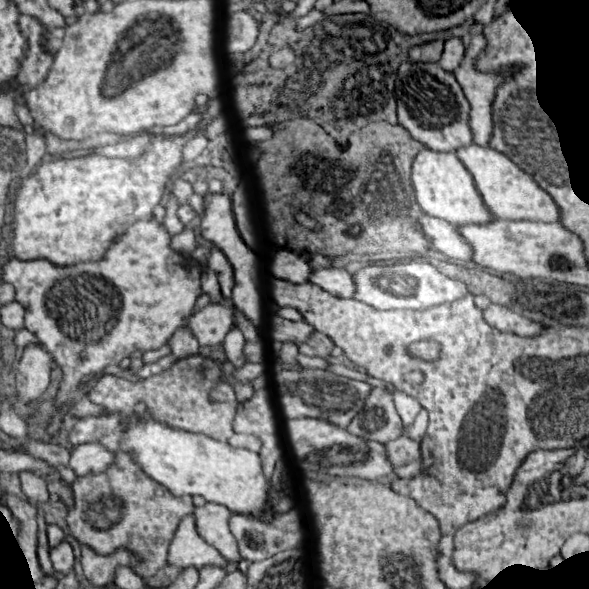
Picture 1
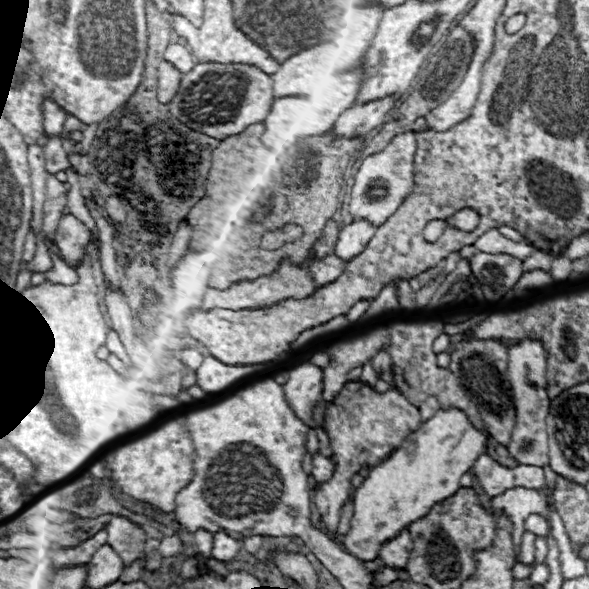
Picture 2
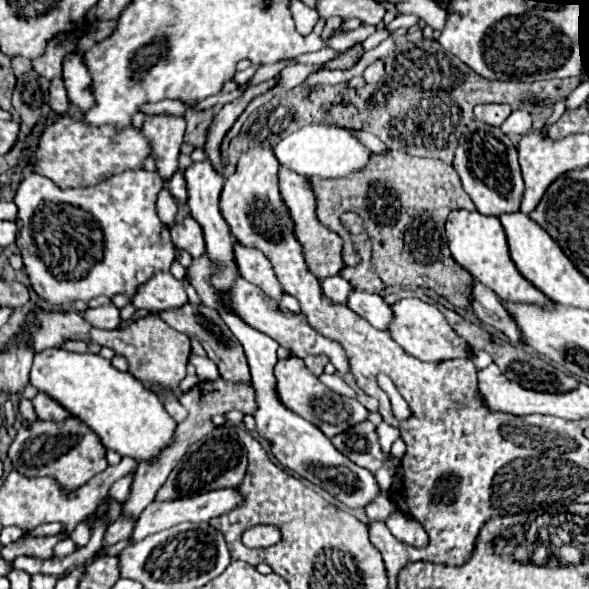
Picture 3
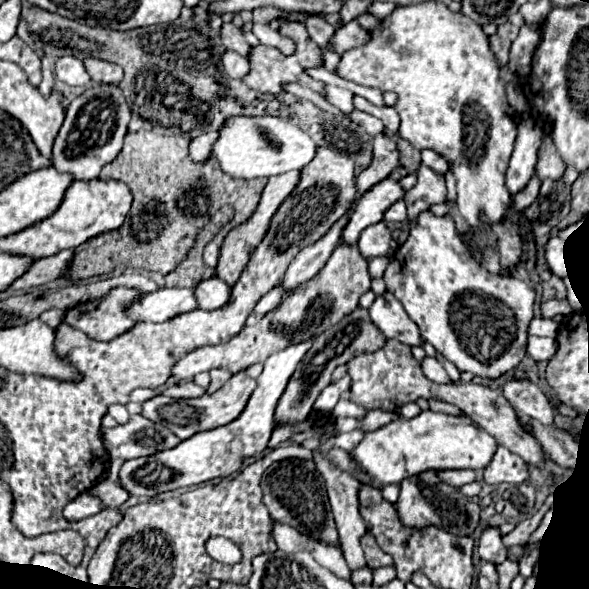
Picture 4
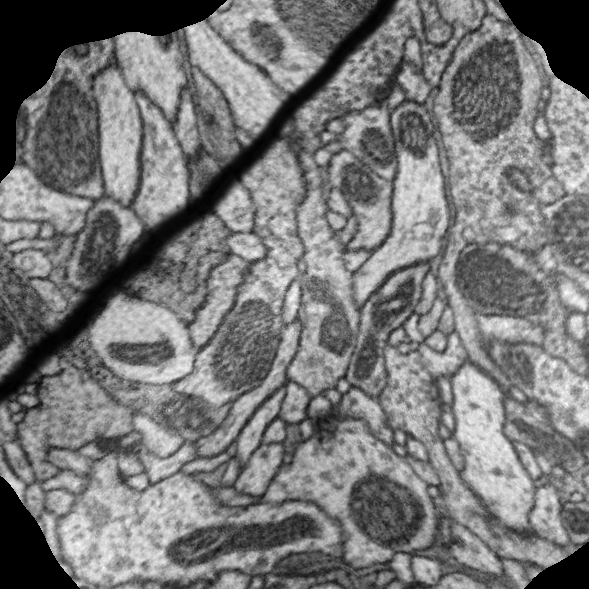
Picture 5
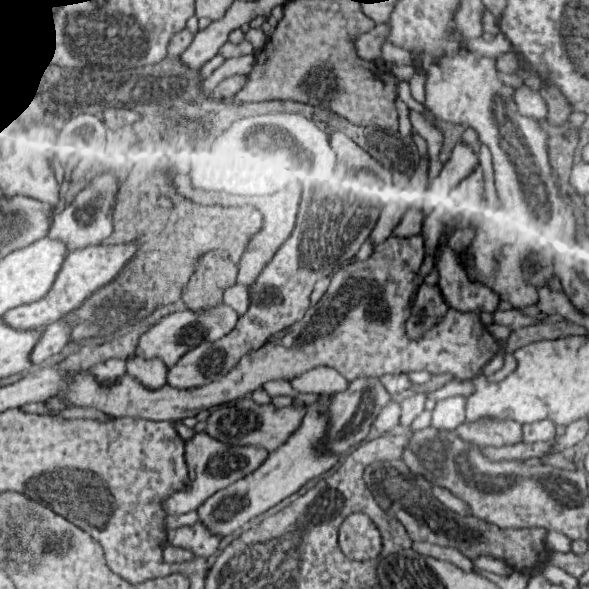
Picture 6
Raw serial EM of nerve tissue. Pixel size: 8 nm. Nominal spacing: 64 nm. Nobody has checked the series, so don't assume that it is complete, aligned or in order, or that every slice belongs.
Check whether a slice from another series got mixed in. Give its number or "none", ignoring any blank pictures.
none

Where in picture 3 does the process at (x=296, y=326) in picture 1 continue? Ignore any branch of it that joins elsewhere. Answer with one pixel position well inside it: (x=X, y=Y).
(x=246, y=301)

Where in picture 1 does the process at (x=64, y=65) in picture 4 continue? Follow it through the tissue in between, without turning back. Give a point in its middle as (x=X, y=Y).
(x=454, y=53)

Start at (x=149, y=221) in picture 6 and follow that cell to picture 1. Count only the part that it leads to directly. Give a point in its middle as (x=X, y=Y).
(x=366, y=183)

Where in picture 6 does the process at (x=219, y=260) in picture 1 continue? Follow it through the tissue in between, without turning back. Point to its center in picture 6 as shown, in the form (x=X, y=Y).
(x=409, y=224)

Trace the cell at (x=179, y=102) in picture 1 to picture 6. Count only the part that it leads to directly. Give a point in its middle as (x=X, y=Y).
(x=462, y=87)

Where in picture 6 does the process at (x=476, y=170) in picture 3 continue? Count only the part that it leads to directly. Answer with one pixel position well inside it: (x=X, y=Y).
(x=86, y=221)

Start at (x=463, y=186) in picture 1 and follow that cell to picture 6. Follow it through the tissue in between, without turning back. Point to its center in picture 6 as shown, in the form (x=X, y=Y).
(x=82, y=272)

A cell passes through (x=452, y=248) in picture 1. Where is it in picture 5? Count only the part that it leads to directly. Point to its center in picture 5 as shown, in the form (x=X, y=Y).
(x=185, y=129)

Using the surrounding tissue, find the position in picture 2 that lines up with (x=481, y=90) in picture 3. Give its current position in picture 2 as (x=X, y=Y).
(x=145, y=90)

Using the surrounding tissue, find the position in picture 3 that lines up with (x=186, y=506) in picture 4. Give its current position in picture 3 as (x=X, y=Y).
(x=310, y=505)

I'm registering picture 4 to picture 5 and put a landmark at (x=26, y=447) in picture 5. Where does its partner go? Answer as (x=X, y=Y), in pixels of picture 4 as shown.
(x=308, y=11)

